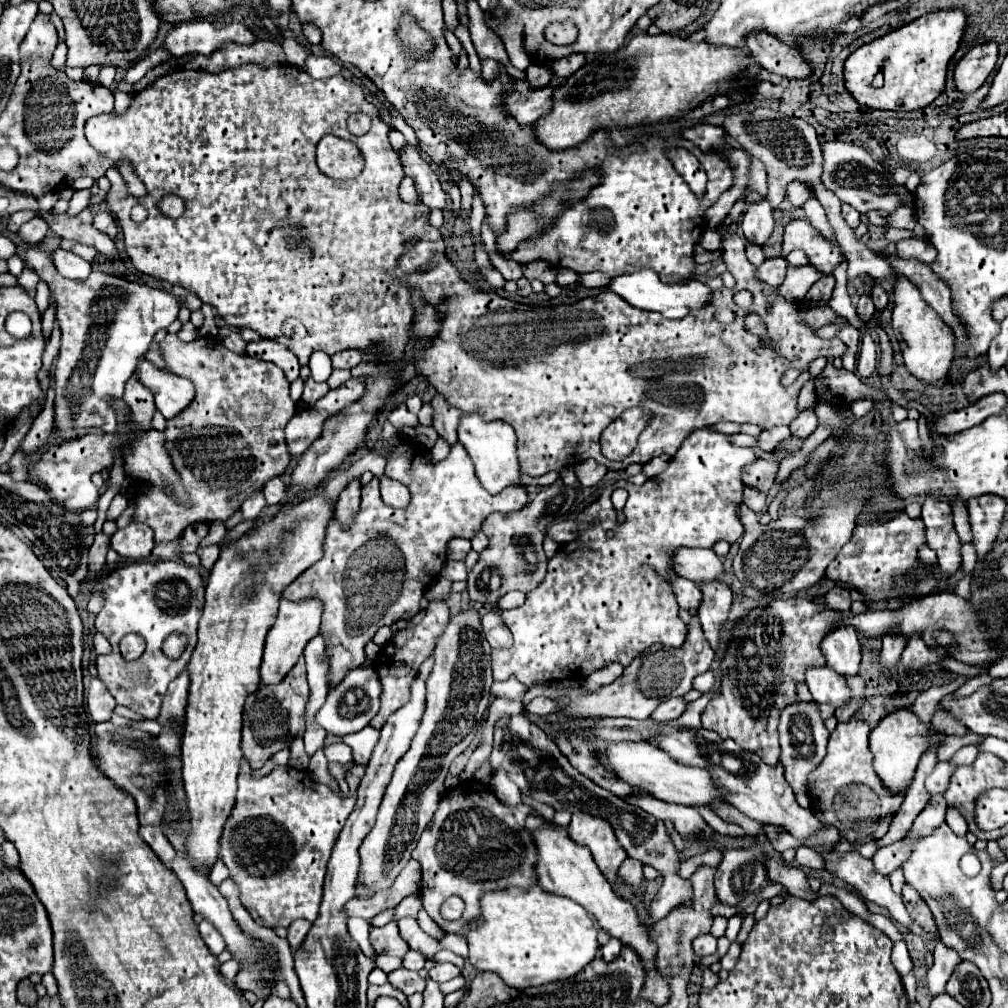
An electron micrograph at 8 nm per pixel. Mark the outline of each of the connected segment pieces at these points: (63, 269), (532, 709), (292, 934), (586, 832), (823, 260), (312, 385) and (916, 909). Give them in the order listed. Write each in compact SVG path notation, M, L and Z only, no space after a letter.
M60 247L54 251L52 259L54 259L54 265L58 263L58 271L68 279L86 279L92 271L92 265L88 261L84 261L82 257L70 251L62 251Z
M540 696L533 699L529 704L527 704L525 706L525 709L529 714L545 716L559 712L561 706L551 699Z
M296 919L294 923L290 923L290 927L286 929L286 931L288 931L286 939L288 939L288 943L290 943L290 947L292 947L294 951L302 945L302 941L304 941L306 933L310 931L310 927L312 927L312 923L306 921L306 919Z
M574 813L568 825L568 835L580 845L588 845L596 865L612 883L612 887L620 885L616 871L620 863L626 859L626 851L622 851L614 835L614 829L610 829L610 825L604 819L586 813Z
M790 221L786 225L782 253L788 255L792 249L802 249L808 255L810 265L814 265L824 275L832 275L842 257L840 247L826 241L808 221Z
M312 377L306 379L306 385L304 385L304 395L302 395L302 401L310 407L314 407L314 403L318 399L322 399L326 393L328 393L328 385L326 383L316 383Z
M904 885L902 889L902 897L904 897L904 905L910 913L910 917L924 929L924 931L930 931L934 935L938 935L936 931L936 923L934 923L934 917L930 915L930 909L926 907L924 899L918 895L918 891L914 891L914 887L910 885Z

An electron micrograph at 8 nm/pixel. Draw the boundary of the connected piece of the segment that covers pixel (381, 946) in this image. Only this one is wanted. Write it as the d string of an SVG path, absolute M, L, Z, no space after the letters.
M394 921L384 927L372 927L370 943L378 955L394 955L402 959L408 953L408 945L400 937L398 925Z

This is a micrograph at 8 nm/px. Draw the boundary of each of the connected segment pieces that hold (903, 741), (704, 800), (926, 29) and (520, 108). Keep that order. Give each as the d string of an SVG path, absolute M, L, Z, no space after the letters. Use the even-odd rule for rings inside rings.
M896 709L888 713L880 723L870 731L870 751L874 753L874 769L878 777L882 779L884 787L890 791L906 791L912 783L916 765L922 757L922 753L928 749L930 737L924 723L918 721L918 717L910 709Z
M608 743L606 749L606 761L610 765L610 769L624 779L628 785L642 789L644 793L668 801L668 803L680 803L680 805L690 805L690 807L712 807L714 803L722 803L726 801L722 791L718 787L714 787L714 781L710 777L708 771L702 771L700 767L686 767L674 759L670 759L670 755L666 755L666 751L658 749L658 747L650 747L650 743Z
M954 9L954 11L934 11L928 13L920 19L916 19L910 25L904 25L896 31L892 31L890 35L884 35L872 43L866 43L862 47L858 47L848 59L846 59L846 69L844 69L844 85L850 91L850 95L864 107L870 109L890 109L890 111L916 111L916 109L924 109L928 107L942 91L944 91L944 83L946 83L946 69L948 69L948 61L952 59L952 55L956 53L962 33L964 33L964 25L966 25L966 13L962 9ZM882 73L884 77L884 85L880 89L872 89L872 81L874 77Z
M514 81L516 91L508 91L504 99L506 111L518 121L518 123L534 123L538 117L546 115L550 111L550 95L554 93L554 85L546 87L530 87L524 81Z

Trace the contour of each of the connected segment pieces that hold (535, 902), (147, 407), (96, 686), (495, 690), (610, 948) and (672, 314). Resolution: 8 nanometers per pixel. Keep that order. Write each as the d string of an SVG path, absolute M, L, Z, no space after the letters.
M538 885L518 891L518 889L506 889L506 891L490 891L480 897L480 917L470 923L470 927L462 933L470 947L470 963L478 971L492 971L498 973L506 985L524 989L534 987L558 979L574 977L578 971L582 971L596 955L598 951L598 923L588 915L588 911L570 901L568 897L560 897L548 891L542 891Z
M134 373L128 379L122 399L126 399L126 405L130 407L130 419L134 419L134 423L138 423L138 427L150 427L152 429L152 417L156 411L154 395L148 387L144 387L140 383L138 373Z
M92 677L88 696L86 697L86 707L89 716L95 723L110 721L114 713L114 697L108 693L106 685L98 679Z
M508 679L508 681L502 681L502 683L500 681L494 681L494 685L492 685L492 695L494 697L522 701L524 693L526 693L526 685L518 683L516 679Z
M610 939L610 941L602 947L602 957L604 957L604 961L616 959L618 953L620 953L620 949L622 949L622 945L618 943L618 939Z
M638 269L634 273L618 275L616 279L612 279L608 289L614 291L616 295L620 295L622 299L626 299L632 307L656 311L656 313L664 315L666 319L682 319L682 317L690 315L690 311L702 309L702 307L706 307L706 303L712 301L712 289L710 287L706 287L698 281L690 281L686 285L666 285L658 279L656 271L652 271L652 269Z

